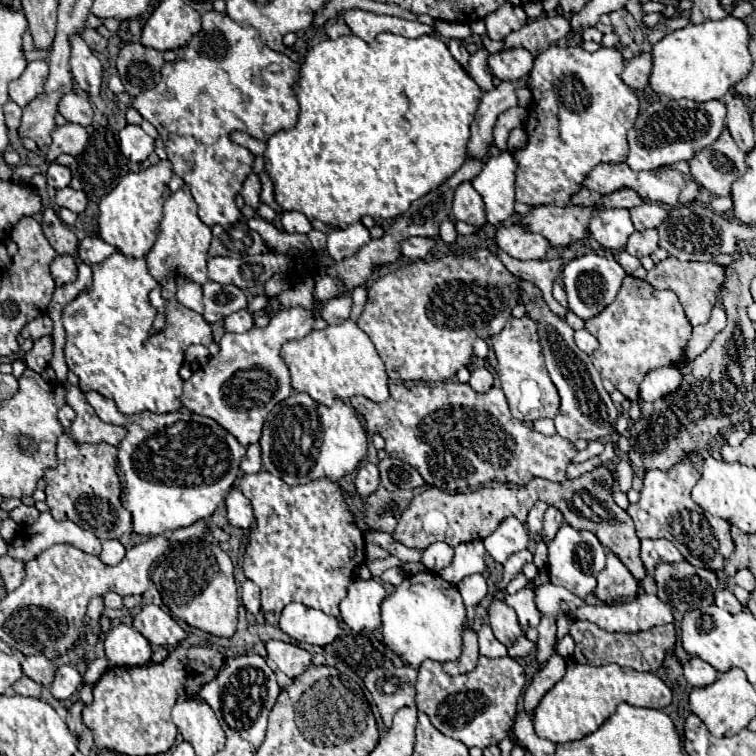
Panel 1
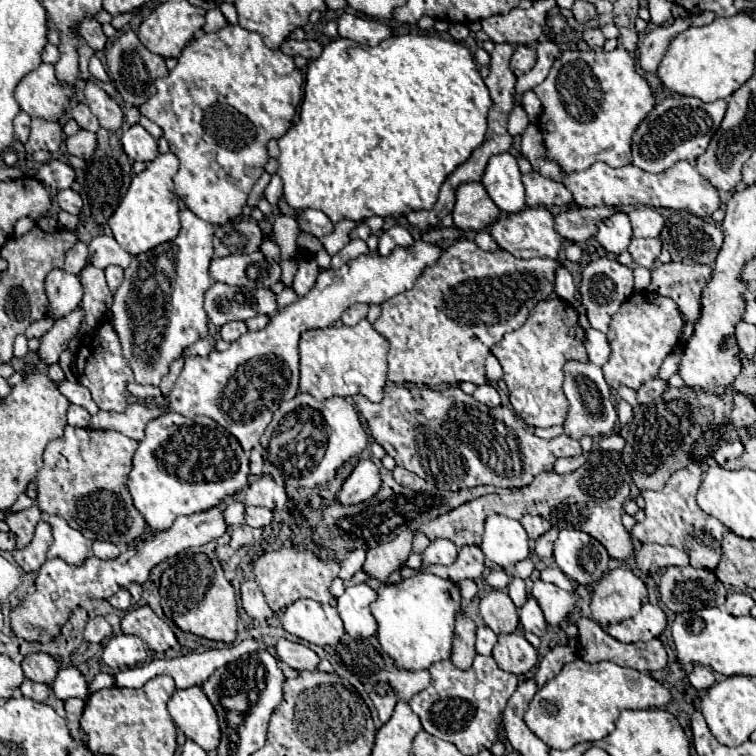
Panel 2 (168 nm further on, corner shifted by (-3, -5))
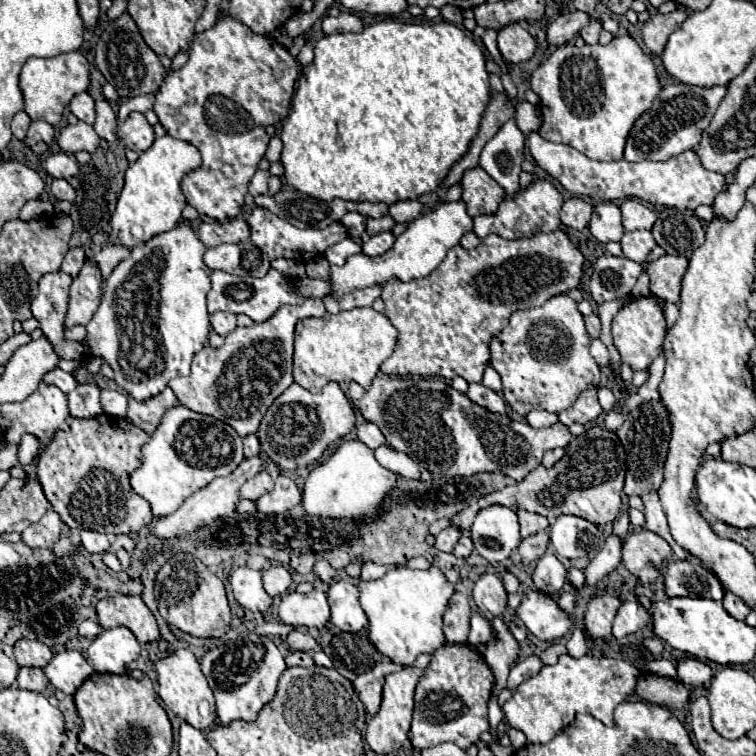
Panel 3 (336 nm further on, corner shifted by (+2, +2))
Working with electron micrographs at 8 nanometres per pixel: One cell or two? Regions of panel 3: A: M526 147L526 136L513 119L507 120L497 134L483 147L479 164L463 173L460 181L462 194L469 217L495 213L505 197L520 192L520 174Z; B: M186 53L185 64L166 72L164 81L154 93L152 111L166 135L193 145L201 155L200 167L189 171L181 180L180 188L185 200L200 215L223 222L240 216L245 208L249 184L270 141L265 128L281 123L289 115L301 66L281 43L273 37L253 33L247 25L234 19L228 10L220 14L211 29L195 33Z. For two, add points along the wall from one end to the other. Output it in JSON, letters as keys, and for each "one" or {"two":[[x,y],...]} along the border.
{"A":{"two":[[478,166],[504,190],[506,195]]},"B":"one"}

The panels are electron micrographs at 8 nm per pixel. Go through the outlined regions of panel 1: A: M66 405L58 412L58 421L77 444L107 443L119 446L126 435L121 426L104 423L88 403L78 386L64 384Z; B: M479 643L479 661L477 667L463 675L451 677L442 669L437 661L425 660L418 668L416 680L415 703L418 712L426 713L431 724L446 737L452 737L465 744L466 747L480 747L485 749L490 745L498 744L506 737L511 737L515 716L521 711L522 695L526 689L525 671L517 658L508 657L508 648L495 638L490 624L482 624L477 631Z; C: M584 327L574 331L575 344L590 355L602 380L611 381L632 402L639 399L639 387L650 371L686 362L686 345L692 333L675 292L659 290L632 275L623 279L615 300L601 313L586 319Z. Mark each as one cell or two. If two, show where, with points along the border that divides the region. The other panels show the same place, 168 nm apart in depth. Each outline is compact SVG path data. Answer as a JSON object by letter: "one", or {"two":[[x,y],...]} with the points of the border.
{"A":{"two":[[66,405],[75,414],[67,431]]},"B":{"two":[[480,656],[487,656],[489,658],[507,656]]},"C":{"two":[[584,329],[598,342],[591,355]]}}

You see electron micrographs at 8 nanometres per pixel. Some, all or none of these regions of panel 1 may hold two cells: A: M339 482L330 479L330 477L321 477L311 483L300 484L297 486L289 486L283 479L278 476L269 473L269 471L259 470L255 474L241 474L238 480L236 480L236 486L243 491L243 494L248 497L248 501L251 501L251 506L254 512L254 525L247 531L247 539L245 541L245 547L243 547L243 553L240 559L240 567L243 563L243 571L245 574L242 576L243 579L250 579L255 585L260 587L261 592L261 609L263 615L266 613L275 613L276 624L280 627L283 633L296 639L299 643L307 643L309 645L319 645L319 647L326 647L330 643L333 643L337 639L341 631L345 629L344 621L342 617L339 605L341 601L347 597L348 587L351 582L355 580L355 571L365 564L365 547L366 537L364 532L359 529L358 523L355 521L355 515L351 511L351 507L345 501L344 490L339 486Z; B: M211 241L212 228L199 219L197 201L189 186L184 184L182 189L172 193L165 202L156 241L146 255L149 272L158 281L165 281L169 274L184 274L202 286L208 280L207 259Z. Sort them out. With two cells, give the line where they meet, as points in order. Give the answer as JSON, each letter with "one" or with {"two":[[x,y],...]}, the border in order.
{"A":{"two":[[276,617],[289,602],[296,601],[329,614],[341,630]]},"B":"one"}

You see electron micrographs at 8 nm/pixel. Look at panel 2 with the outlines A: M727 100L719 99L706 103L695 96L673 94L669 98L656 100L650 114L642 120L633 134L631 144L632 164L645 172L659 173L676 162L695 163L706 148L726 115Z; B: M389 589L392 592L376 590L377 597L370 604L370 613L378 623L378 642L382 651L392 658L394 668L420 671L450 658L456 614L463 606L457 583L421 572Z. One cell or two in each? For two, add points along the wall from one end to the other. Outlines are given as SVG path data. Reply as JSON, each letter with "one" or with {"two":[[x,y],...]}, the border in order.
{"A":"one","B":"one"}

